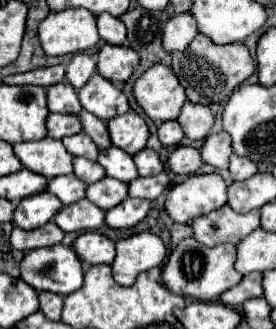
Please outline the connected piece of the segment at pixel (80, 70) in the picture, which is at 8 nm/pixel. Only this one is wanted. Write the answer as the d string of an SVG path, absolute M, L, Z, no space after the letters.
M77 53L77 55L71 59L71 63L67 65L65 77L67 77L67 81L69 81L75 89L81 89L95 71L97 71L95 59L93 59L91 55L87 55L87 53Z

